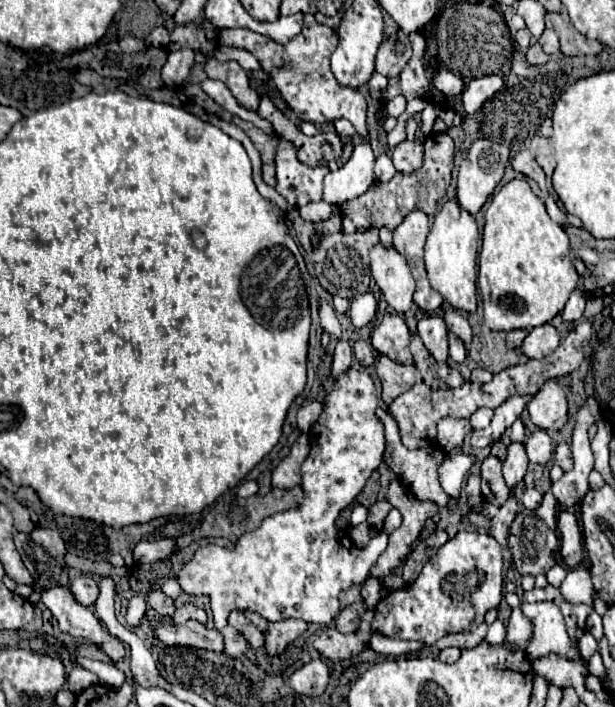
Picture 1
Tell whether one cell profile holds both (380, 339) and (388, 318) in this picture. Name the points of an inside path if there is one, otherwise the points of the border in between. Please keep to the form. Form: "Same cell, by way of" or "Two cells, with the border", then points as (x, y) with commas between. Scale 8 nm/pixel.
Same cell, by way of (385, 329)

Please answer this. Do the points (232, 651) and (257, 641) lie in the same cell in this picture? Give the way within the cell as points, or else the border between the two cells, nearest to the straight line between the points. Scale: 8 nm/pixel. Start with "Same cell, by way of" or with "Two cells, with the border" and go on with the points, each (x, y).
Two cells, with the border (228, 624), (235, 627), (235, 629), (237, 629), (237, 631), (239, 631), (239, 633), (241, 633), (243, 637), (245, 637), (249, 647)

